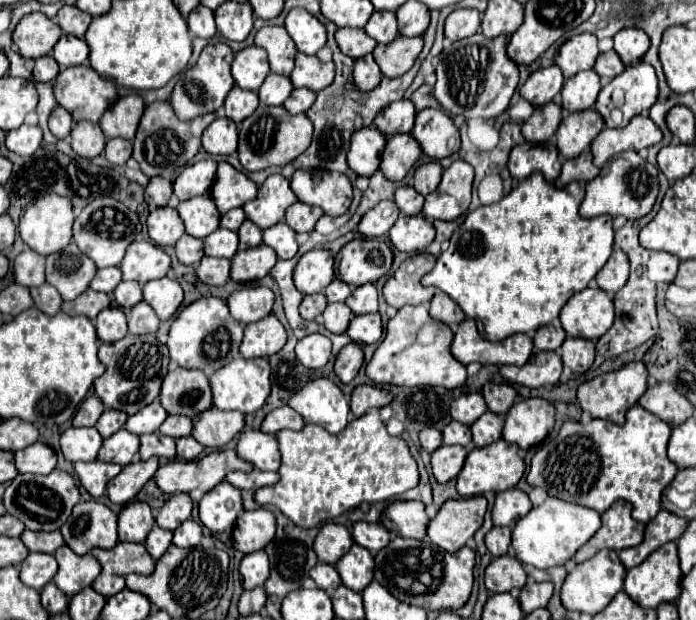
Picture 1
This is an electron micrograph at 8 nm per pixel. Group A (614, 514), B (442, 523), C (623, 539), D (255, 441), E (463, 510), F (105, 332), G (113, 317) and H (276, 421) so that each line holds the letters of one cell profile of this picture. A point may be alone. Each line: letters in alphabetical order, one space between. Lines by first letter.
A C
B E
D
F G
H

